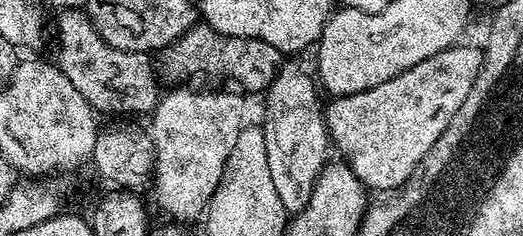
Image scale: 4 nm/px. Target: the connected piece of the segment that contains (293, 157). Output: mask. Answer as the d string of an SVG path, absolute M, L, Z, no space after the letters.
M289 59L284 62L281 74L269 84L267 90L267 98L269 97L267 136L271 178L289 215L296 215L307 207L313 194L313 184L321 178L321 172L325 170L330 160L328 149L331 149L327 113L323 108L323 101L321 105L320 99L317 98L318 82L310 70L309 74L303 66L296 65L293 61L296 60Z

